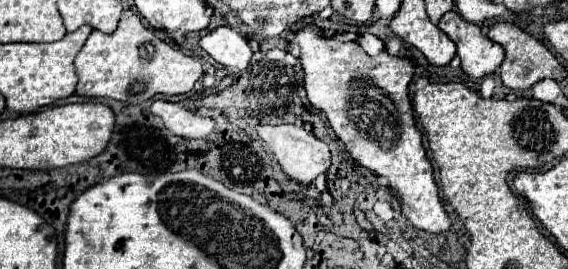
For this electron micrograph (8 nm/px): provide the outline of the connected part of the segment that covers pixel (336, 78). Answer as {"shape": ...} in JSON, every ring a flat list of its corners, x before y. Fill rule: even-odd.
{"shape":[[305,26,295,34,293,42,301,46,299,60,305,70,305,90,311,106,319,108,327,116,333,132,345,144,353,160,357,160,361,166,375,172,377,176,389,180,389,186,397,190,401,202,409,206,401,210,415,228,431,234,447,232,451,228,451,218,447,216,445,206,439,198,439,188,433,178,433,164,429,162,427,152,423,148,423,136,415,124,413,106,409,98,413,64,407,58,389,56,387,52,381,52,379,56,367,56,357,42,339,42,335,38,323,38,317,26]]}

